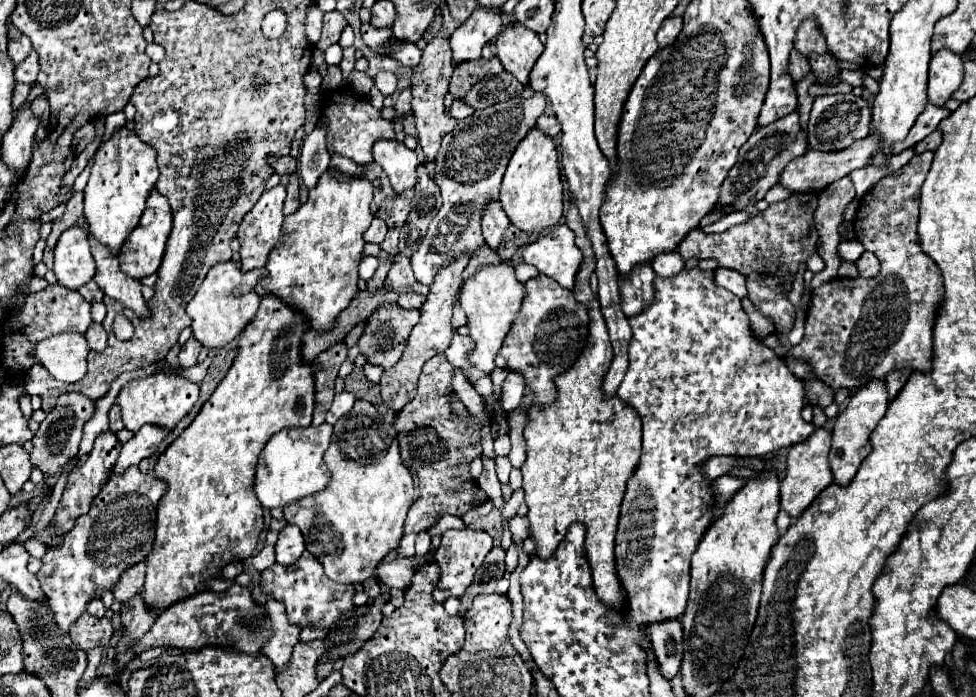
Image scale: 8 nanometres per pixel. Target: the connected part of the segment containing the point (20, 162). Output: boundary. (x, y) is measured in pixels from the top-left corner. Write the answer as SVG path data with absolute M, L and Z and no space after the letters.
M29 104L17 110L11 130L3 136L1 142L1 162L7 164L17 176L25 172L31 160L31 144L35 138L35 130L39 120L31 114Z

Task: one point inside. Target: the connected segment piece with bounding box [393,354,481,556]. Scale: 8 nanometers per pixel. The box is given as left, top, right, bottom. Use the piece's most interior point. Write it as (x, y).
(426, 424)

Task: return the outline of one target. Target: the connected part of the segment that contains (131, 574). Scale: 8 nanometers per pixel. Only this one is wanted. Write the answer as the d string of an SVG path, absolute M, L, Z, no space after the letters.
M145 562L135 564L127 572L123 572L119 584L113 588L115 600L119 602L131 600L131 596L137 596L143 590L143 582L145 582Z

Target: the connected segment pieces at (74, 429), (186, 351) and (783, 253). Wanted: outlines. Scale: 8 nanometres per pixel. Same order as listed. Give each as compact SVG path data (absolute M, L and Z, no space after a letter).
M65 392L55 402L55 408L47 412L47 418L41 422L39 430L33 436L33 452L31 452L31 464L37 466L43 474L57 474L65 464L69 464L79 450L81 434L85 422L95 414L95 404L87 400L87 396L79 396L77 392Z
M191 336L191 338L181 346L181 352L179 352L179 366L181 366L181 368L189 368L189 366L197 364L199 350L201 350L201 344Z
M793 192L789 200L773 202L767 210L749 216L747 222L731 226L721 234L707 234L701 226L693 228L681 242L677 252L683 260L689 258L711 258L717 260L721 268L737 270L747 280L747 298L753 306L775 322L775 336L785 338L795 322L795 306L789 300L789 290L799 268L817 252L819 234L813 224L813 200L799 200L805 196L815 196L811 192Z

